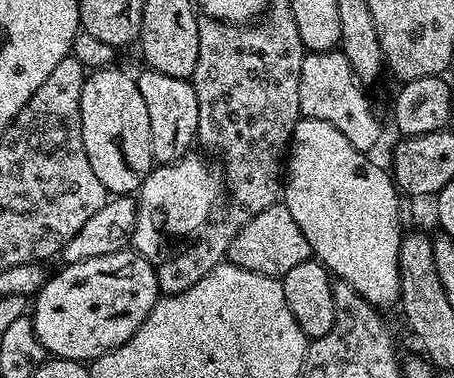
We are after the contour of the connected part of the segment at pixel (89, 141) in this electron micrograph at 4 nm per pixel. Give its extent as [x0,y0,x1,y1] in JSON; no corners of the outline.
[81,64,155,196]

